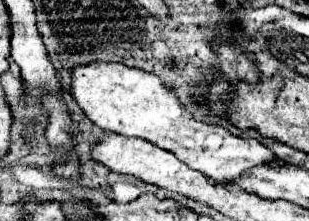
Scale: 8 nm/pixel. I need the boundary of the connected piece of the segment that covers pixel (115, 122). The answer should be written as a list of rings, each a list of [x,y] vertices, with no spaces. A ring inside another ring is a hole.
[[[109,62],[79,66],[73,68],[71,94],[75,96],[87,118],[99,128],[123,136],[137,136],[159,148],[167,148],[179,160],[183,160],[191,168],[197,168],[215,184],[235,184],[241,174],[261,164],[285,166],[285,162],[279,160],[259,140],[235,136],[221,124],[195,120],[181,104],[175,88],[145,70],[135,70],[123,64]]]

